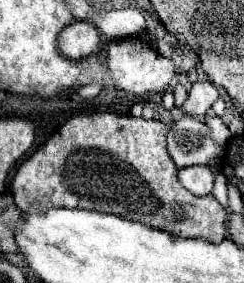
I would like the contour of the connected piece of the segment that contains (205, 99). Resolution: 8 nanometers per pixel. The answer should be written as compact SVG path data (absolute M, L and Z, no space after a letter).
M198 81L198 83L192 85L190 95L188 95L188 99L184 101L184 105L180 109L184 113L188 113L188 115L204 117L218 97L220 97L220 93L218 93L214 83L210 83L210 81Z

